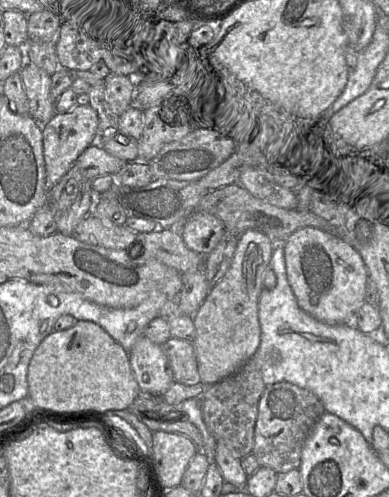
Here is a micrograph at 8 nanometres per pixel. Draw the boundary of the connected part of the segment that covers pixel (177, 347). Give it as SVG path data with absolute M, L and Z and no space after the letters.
M170 338L161 345L161 348L169 361L174 382L186 386L194 386L201 383L192 343Z

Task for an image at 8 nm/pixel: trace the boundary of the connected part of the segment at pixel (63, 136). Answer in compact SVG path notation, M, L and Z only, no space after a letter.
M76 105L66 113L55 113L43 129L43 155L45 161L45 186L50 191L70 170L79 155L97 140L98 115L88 105Z

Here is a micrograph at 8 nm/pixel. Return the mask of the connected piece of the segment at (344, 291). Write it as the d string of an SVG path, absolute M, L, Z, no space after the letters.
M303 227L293 232L283 249L287 280L299 307L327 324L353 324L355 311L365 302L367 270L360 254L340 237L314 227Z

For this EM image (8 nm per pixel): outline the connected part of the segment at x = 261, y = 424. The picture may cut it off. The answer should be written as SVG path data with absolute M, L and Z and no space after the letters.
M288 382L266 386L258 403L252 449L259 465L277 474L299 469L302 447L325 412L321 401L307 389Z

